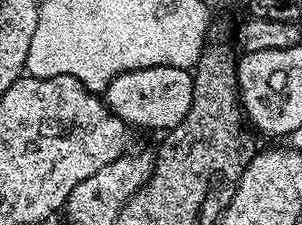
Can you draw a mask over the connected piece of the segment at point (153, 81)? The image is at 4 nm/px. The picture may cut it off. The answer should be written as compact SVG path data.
M156 66L126 71L115 76L104 91L108 107L131 127L152 128L166 132L185 119L193 104L193 80L190 70Z

